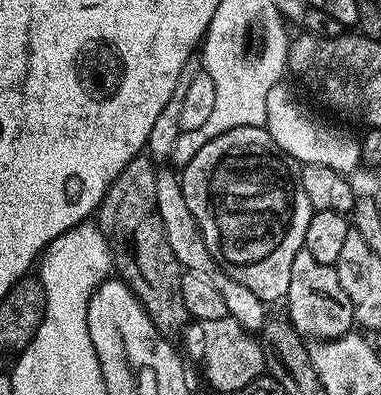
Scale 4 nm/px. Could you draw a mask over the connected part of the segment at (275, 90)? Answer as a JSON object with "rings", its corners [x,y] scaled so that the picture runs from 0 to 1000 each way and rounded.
{"rings":[[[730,210],[714,220],[703,241],[698,332],[769,403],[795,418],[811,413],[843,413],[843,423],[874,423],[874,433],[929,441],[945,425],[945,359],[921,349],[916,339],[898,337],[890,327],[877,327],[869,316],[845,316],[837,306],[824,306],[806,286],[785,278],[785,266],[774,258],[774,246],[751,225],[743,210]]]}

